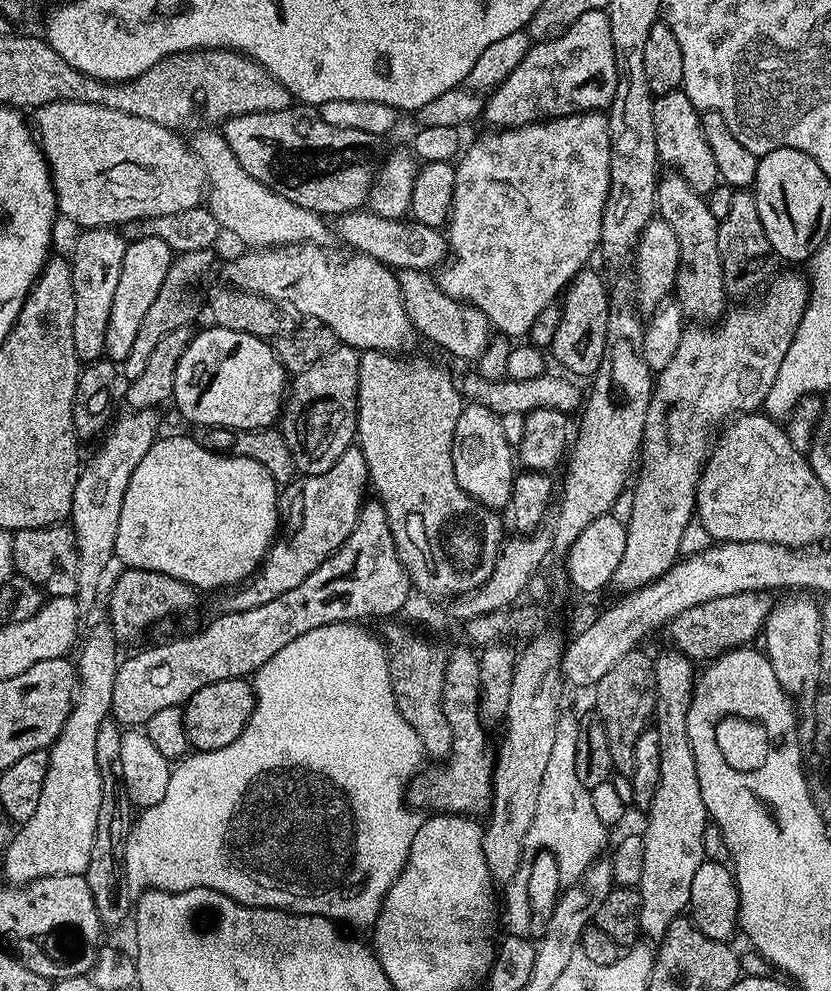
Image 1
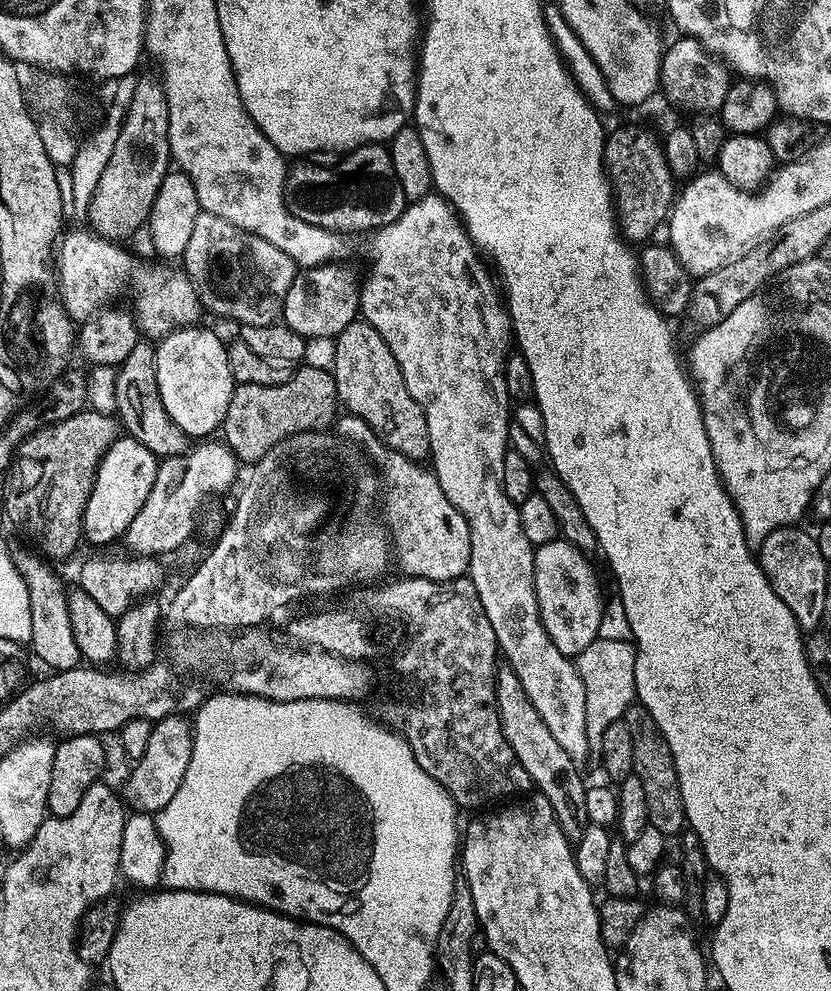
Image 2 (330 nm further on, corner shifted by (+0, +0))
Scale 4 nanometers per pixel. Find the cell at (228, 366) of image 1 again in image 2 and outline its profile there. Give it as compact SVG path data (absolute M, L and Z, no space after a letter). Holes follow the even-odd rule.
M200 327L177 328L156 344L158 394L162 394L162 406L166 406L166 414L170 414L190 438L211 437L208 435L223 425L234 387L225 341L220 341L210 329Z

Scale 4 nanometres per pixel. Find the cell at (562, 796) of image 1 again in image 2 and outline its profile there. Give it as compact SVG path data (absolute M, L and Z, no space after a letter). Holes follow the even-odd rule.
M599 638L590 642L586 650L575 657L574 663L586 686L586 732L587 751L599 753L602 746L602 730L610 722L624 719L624 712L636 700L636 683L634 682L634 662L636 650L626 641L604 641Z

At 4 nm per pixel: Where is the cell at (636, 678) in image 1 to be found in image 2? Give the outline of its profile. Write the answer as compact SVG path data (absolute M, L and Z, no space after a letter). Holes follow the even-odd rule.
M638 702L631 704L624 712L626 726L630 726L630 738L634 738L634 775L642 780L642 787L646 792L646 810L648 822L658 830L662 830L665 838L684 832L684 803L682 790L678 786L678 774L674 766L674 758L670 754L670 746L666 738L658 730L654 718Z

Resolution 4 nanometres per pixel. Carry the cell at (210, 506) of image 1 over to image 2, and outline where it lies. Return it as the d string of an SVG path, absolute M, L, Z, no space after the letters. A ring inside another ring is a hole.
M124 434L117 438L106 450L102 462L96 468L94 486L84 511L83 539L92 544L108 544L111 540L119 541L124 531L134 522L134 514L142 510L146 498L156 481L158 457L142 442L133 436Z

